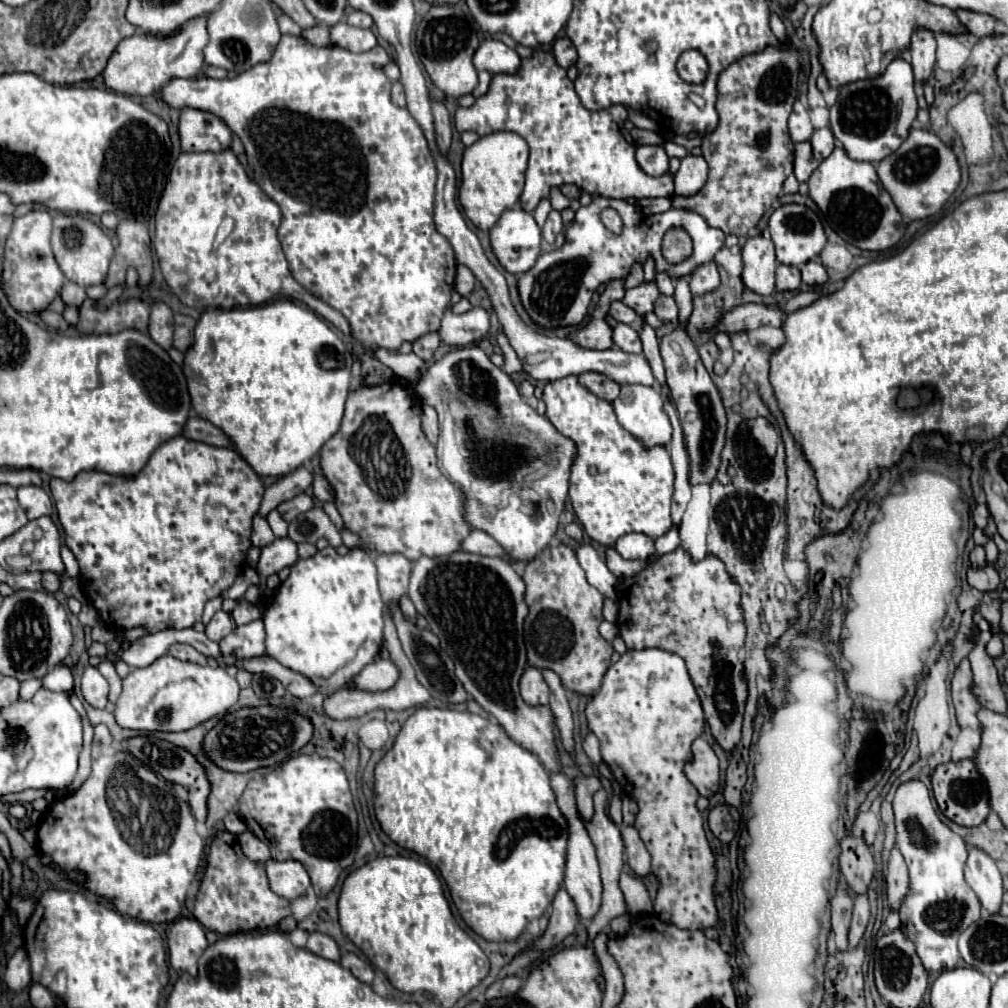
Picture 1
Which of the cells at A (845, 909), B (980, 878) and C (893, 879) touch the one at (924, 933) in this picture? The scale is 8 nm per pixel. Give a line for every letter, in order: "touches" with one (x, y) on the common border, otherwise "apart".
A: apart
B: touches (969, 884)
C: touches (908, 876)

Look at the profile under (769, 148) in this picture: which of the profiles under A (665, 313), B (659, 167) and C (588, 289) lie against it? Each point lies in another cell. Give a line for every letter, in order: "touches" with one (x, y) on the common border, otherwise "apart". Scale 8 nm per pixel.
A: apart
B: apart
C: touches (701, 216)

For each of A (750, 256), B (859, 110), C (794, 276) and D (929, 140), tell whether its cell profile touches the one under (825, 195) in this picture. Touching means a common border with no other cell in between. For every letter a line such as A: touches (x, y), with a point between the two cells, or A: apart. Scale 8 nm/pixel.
A: apart
B: touches (852, 157)
C: apart
D: touches (889, 193)

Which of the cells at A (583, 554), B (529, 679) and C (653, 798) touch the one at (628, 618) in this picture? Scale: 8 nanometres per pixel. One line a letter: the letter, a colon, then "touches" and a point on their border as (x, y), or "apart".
A: touches (615, 590)
B: apart
C: touches (687, 671)

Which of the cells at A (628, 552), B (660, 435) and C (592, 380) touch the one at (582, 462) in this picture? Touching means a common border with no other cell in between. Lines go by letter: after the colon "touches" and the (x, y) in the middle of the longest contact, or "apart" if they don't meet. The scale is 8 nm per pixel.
A: touches (634, 532)
B: touches (630, 432)
C: touches (591, 392)

